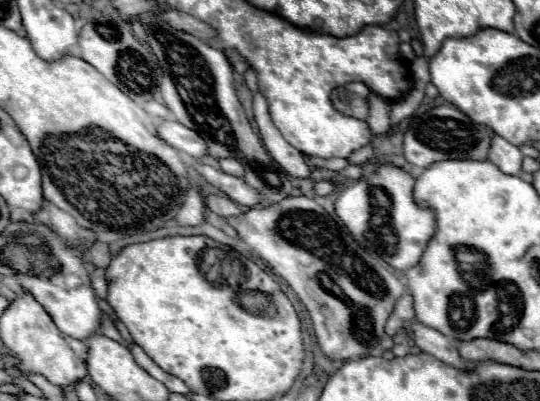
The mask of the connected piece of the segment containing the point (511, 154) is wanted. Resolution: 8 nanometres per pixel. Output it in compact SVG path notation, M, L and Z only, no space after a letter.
M494 136L492 138L492 148L490 148L488 160L492 164L496 164L504 174L516 176L522 170L522 158L524 156L522 156L522 152L520 152L518 146L510 144L502 136Z

